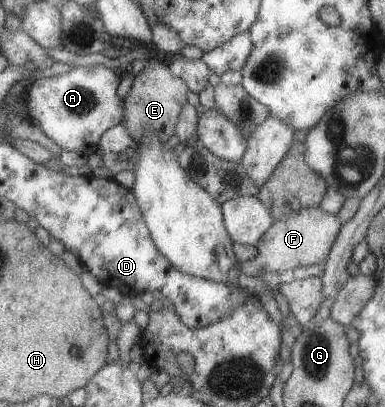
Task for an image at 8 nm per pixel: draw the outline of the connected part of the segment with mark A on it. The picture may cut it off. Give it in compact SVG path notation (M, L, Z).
M75 66L69 72L53 77L41 77L40 74L27 82L27 120L38 125L47 137L53 139L62 151L76 151L83 156L89 156L99 151L101 136L109 128L121 124L124 117L124 99L118 94L120 84L119 75L109 66Z

